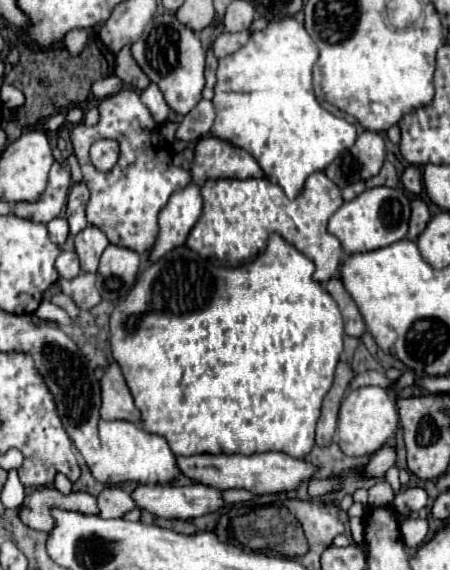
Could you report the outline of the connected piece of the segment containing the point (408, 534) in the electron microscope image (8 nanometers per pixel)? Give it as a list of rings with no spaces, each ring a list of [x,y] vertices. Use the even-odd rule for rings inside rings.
[[[405,519],[401,525],[401,537],[405,547],[419,547],[429,531],[429,523],[425,519]]]

